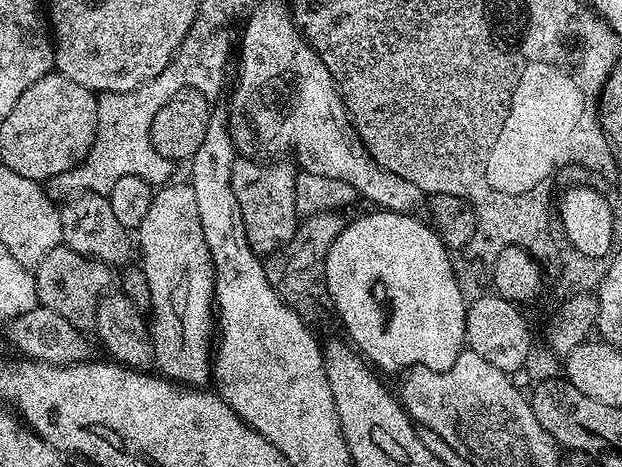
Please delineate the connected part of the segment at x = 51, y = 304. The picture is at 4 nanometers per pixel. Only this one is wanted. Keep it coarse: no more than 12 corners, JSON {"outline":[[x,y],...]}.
{"outline":[[66,245],[32,273],[38,305],[93,330],[111,268]]}

